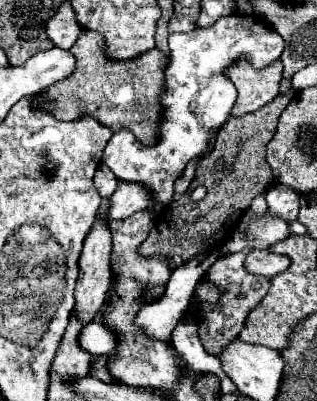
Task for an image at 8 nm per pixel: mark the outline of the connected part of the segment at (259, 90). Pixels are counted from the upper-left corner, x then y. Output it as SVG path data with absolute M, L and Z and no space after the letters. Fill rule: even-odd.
M281 61L273 63L273 67L265 67L265 71L253 71L249 63L239 63L233 71L229 71L229 77L239 91L231 115L245 115L271 103L279 95L281 71Z

